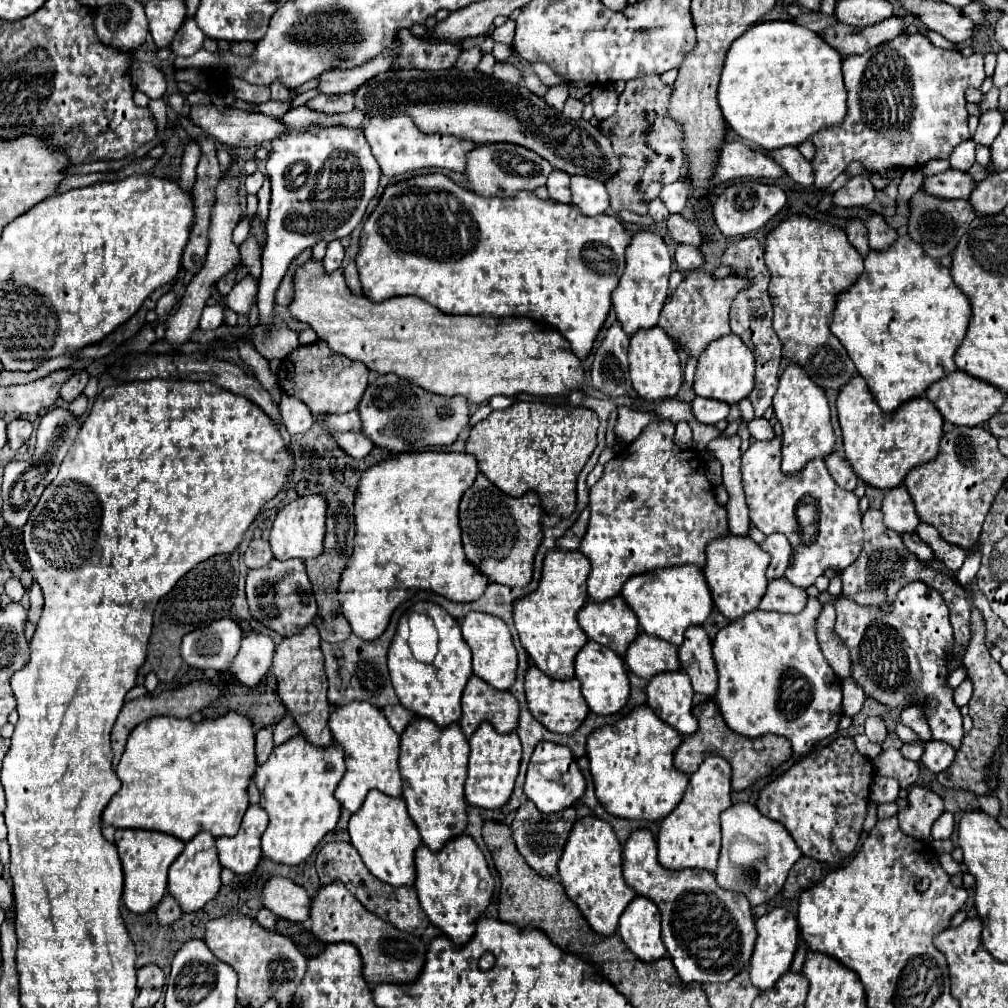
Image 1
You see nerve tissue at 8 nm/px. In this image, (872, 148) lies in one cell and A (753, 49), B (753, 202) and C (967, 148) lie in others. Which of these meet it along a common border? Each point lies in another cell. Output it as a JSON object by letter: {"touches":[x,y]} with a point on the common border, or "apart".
{"A":{"touches":[846,102]},"B":"apart","C":{"touches":[957,145]}}

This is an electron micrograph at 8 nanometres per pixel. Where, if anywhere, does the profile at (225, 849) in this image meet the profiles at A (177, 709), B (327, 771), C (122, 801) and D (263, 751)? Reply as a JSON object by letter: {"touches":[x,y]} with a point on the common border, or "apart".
{"A":"apart","B":{"touches":[265,828]},"C":{"touches":[239,826]},"D":"apart"}

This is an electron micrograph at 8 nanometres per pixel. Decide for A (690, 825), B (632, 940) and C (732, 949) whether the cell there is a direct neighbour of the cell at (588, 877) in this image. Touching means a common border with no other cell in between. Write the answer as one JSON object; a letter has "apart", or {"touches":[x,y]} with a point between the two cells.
{"A":"apart","B":{"touches":[623,911]},"C":{"touches":[622,871]}}

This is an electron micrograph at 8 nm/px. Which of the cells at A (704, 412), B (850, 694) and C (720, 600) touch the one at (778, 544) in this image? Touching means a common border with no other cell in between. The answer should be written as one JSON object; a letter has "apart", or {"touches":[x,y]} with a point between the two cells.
{"A":"apart","B":"apart","C":{"touches":[769,562]}}

